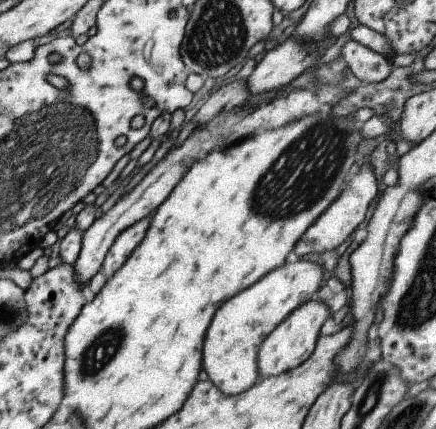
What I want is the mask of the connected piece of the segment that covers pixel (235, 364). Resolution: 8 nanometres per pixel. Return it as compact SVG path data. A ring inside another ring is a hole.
M311 259L284 263L266 273L263 279L259 279L245 291L227 299L217 309L203 341L203 369L209 381L221 393L237 395L261 381L257 369L260 343L298 305L315 298L321 283L321 270Z

